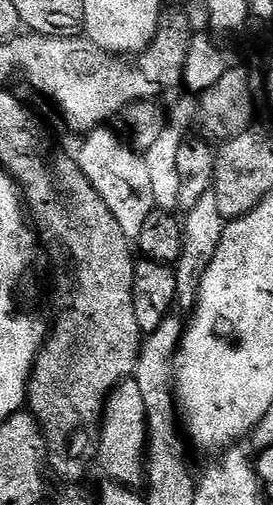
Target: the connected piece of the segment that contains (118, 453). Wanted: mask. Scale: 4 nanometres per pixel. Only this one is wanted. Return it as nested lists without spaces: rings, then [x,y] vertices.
[[[134,378],[123,380],[115,386],[99,421],[97,440],[97,467],[107,474],[106,478],[122,487],[139,489],[144,486],[144,451],[147,449],[147,425],[144,398]]]

